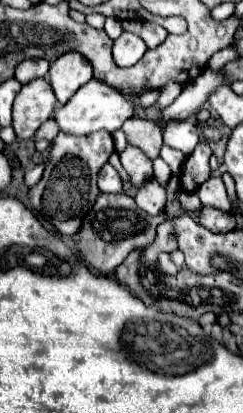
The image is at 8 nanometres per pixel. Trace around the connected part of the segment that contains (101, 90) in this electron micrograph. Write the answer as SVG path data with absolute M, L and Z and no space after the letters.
M92 79L84 87L80 87L80 91L76 91L76 95L66 105L54 111L54 121L58 123L60 131L68 135L88 135L100 129L106 129L112 133L120 129L122 123L132 117L132 113L134 113L134 103L130 103L120 93L116 93L114 87L108 87L98 79Z

